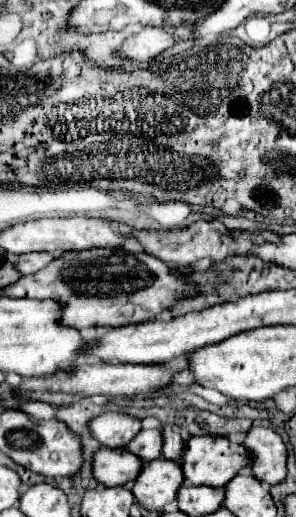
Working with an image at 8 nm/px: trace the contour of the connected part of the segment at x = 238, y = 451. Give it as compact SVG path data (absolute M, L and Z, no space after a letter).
M203 435L203 437L189 437L185 447L183 447L183 457L181 457L181 469L185 475L185 481L191 485L209 485L209 487L223 487L233 475L239 473L239 469L249 467L249 451L243 445L231 443L225 437L213 437L213 435Z

